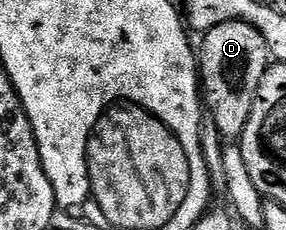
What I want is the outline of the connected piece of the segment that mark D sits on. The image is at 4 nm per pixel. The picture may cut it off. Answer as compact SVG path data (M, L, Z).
M229 21L209 29L202 36L203 44L197 47L197 66L201 80L201 99L206 114L217 125L217 133L225 141L243 138L245 125L249 125L249 113L253 113L253 101L269 66L267 42L257 29L241 21Z

